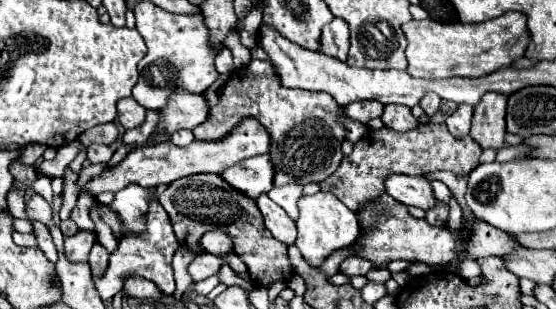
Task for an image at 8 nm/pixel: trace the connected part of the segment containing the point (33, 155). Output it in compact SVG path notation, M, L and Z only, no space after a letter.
M29 144L25 146L24 150L18 157L18 160L27 165L33 165L35 161L43 155L46 146L40 144Z

